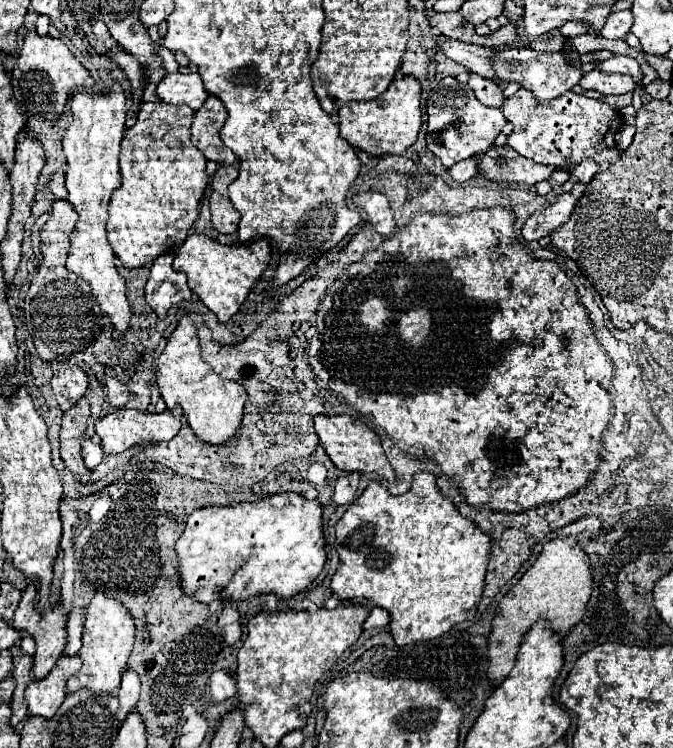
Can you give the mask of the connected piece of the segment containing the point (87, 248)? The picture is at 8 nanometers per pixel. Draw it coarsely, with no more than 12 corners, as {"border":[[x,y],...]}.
{"border":[[76,93],[62,147],[78,213],[66,267],[122,337],[126,281],[106,241],[126,95]]}

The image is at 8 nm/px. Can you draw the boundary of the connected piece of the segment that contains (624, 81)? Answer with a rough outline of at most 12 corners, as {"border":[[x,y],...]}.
{"border":[[590,71],[582,89],[620,95],[636,89],[630,75]]}

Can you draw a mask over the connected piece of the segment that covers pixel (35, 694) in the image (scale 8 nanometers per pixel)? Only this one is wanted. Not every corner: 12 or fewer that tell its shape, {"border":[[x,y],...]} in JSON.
{"border":[[62,655],[50,675],[26,687],[30,715],[52,719],[80,659]]}

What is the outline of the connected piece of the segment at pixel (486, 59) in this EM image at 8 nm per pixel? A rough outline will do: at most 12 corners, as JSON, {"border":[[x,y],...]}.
{"border":[[434,37],[440,51],[466,69],[494,79],[490,49]]}

